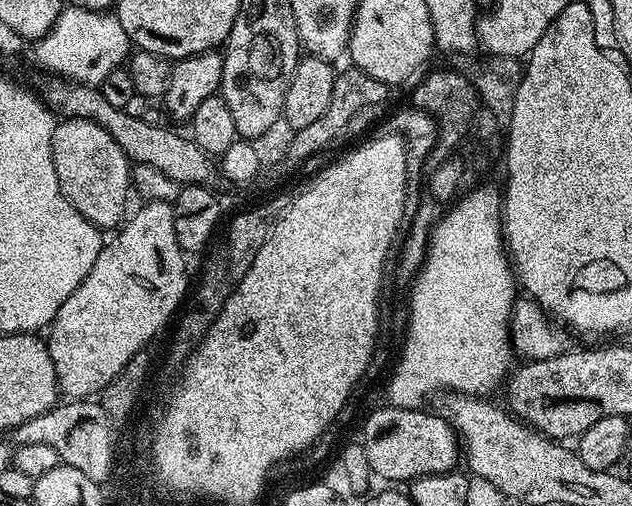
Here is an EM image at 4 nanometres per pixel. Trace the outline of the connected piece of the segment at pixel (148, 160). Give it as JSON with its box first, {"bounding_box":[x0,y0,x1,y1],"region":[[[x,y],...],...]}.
{"bounding_box":[46,83,210,185],"region":[[[52,83],[48,87],[46,103],[53,112],[61,111],[60,115],[65,119],[89,119],[106,129],[133,164],[154,165],[154,169],[166,173],[166,177],[181,185],[204,185],[209,182],[210,156],[192,138],[187,134],[179,135],[168,127],[159,127],[147,118],[127,116],[123,107],[110,105],[110,101],[106,101],[106,97],[102,97],[95,86],[87,87],[84,83]]]}

